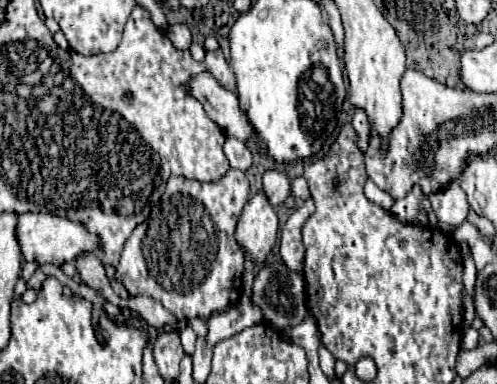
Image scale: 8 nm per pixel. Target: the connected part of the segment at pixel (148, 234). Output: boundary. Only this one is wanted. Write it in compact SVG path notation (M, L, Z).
M229 170L217 184L201 184L197 180L187 180L187 178L181 178L181 176L171 176L169 182L167 182L167 188L165 188L165 194L161 196L161 206L159 206L159 216L153 218L153 214L133 230L133 234L129 236L129 240L125 242L125 248L121 252L121 260L119 260L119 266L115 268L115 280L121 282L131 296L151 296L153 300L161 302L163 308L167 308L177 320L191 320L191 318L211 318L213 314L219 314L223 310L229 310L241 296L241 276L243 276L243 250L237 246L235 238L233 238L233 232L235 232L235 224L241 216L241 210L243 206L247 204L249 200L249 180L245 178L245 174L241 170Z

